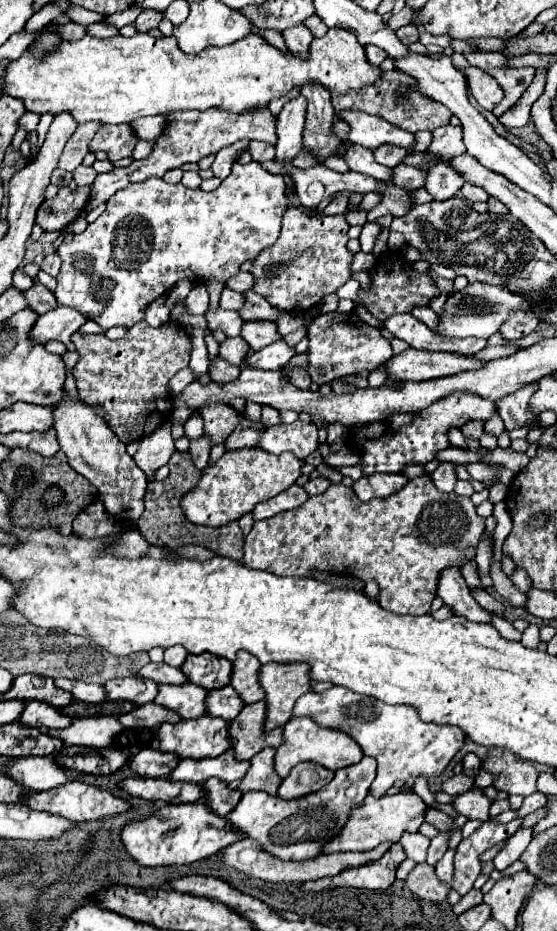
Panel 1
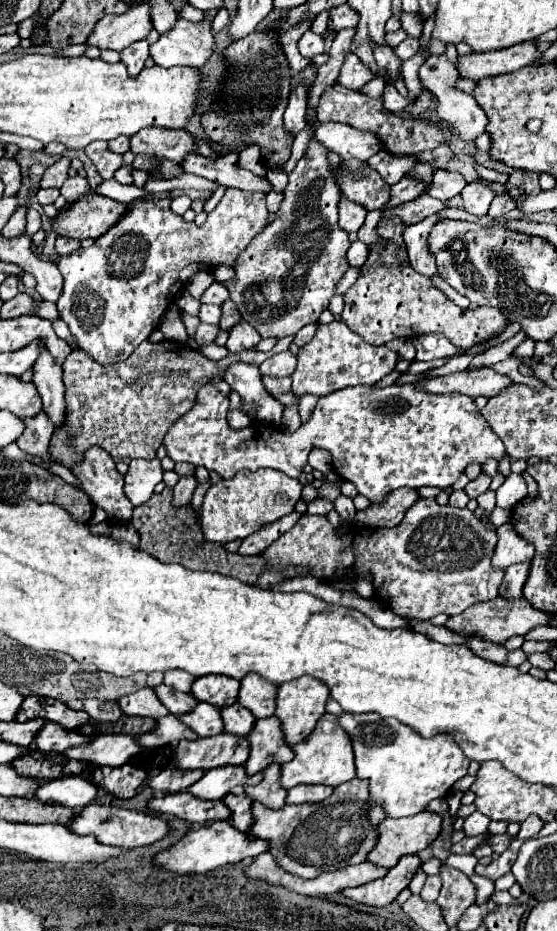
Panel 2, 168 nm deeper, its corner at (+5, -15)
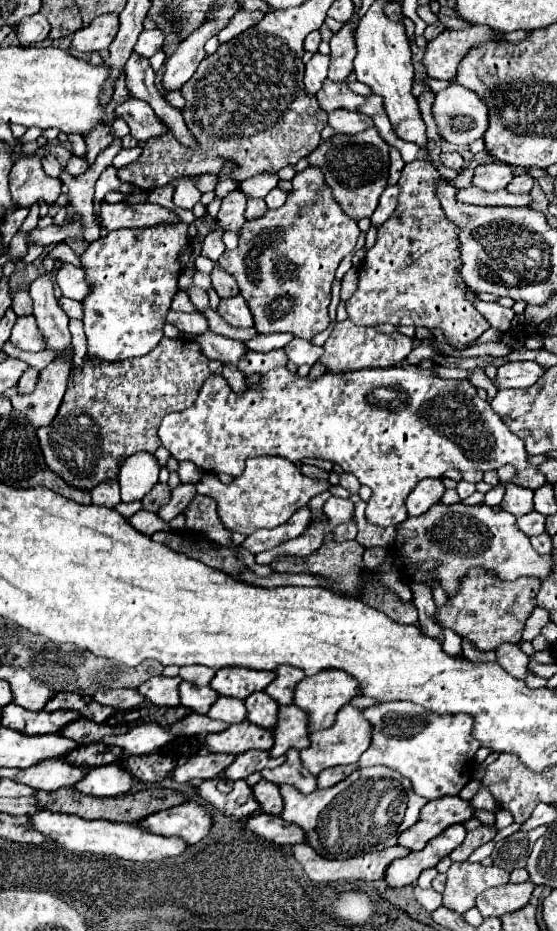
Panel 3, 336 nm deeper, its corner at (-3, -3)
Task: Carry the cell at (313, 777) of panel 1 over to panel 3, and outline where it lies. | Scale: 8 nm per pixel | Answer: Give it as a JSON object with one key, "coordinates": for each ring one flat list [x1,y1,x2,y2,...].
{"coordinates":[[350,764,350,766,334,766,334,768,322,770,320,776,318,776,318,788,330,788,330,786,338,784,338,782,344,780,346,776,350,776,356,768,358,768,358,764]]}

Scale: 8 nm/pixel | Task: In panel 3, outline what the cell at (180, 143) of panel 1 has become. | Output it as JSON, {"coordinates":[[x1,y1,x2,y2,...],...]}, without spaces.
{"coordinates":[[136,98,128,100,126,104,120,104,118,116,126,120,126,124,130,126,130,134,134,138,154,138,168,132,166,124,158,120,154,110,146,102,136,100]]}

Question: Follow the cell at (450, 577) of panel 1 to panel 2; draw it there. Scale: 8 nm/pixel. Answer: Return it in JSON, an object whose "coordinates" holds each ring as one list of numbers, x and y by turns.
{"coordinates":[[476,636,468,638,468,646,476,656,480,656,484,660,490,660,490,662,496,662,496,664,506,664,508,650,504,646,498,646,498,644,492,644,492,642,482,642]]}

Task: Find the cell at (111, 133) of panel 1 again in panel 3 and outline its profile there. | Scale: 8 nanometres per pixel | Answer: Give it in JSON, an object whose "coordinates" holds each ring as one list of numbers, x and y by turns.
{"coordinates":[[122,148,120,152,118,152,118,156,112,160,112,166,114,168,124,168,124,166,128,166,128,164,132,164,138,156,140,156,140,152,142,152,142,148]]}

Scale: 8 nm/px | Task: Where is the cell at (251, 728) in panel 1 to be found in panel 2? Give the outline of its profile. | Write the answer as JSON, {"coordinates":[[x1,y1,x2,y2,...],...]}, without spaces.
{"coordinates":[[276,716,258,720,254,732,250,732,248,736,248,742,250,742,250,758,244,764,248,774,262,772,266,766,278,762,280,758,282,762,290,762,294,758,292,748,286,744,282,736,282,726,278,724]]}

